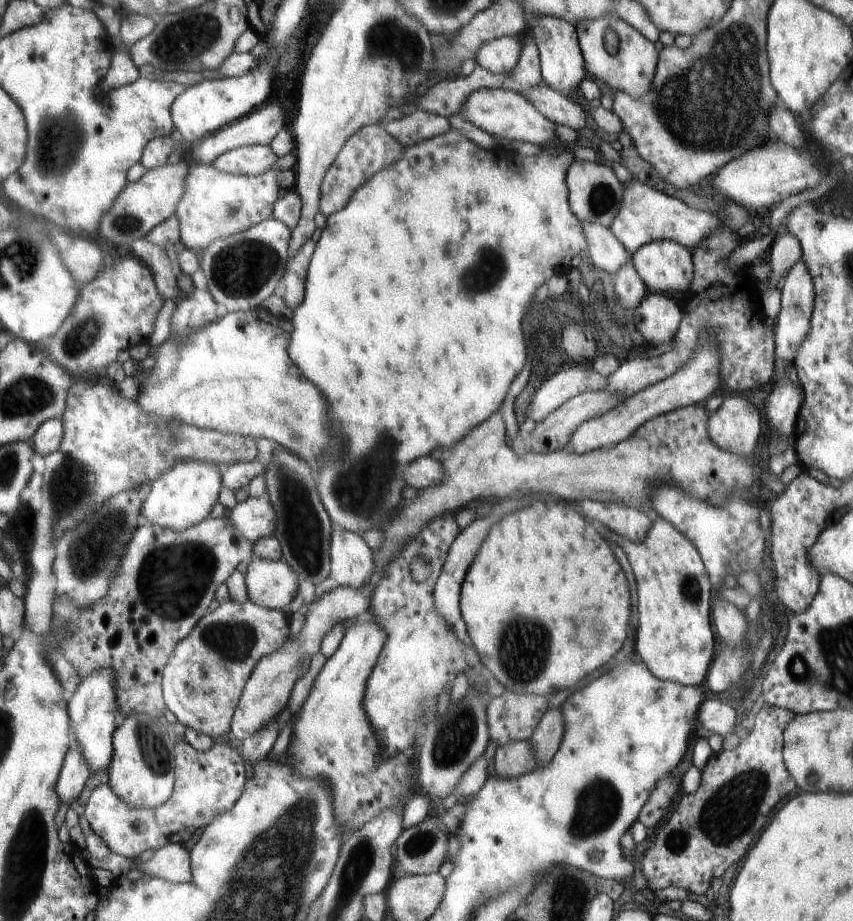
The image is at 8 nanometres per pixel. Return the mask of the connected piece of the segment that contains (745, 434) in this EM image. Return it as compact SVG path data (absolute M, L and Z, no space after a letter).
M724 394L723 404L709 413L707 433L711 441L730 453L752 452L760 432L758 410L744 395Z

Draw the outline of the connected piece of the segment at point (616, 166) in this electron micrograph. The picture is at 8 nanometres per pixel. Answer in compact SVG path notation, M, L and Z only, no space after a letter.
M614 161L610 166L612 170L616 170L615 174L620 174L620 182L624 190L623 202L619 206L620 218L616 218L616 222L612 221L609 229L630 255L638 252L644 245L662 239L680 243L689 249L698 249L718 228L724 228L722 222L718 224L720 216L712 216L710 211L688 206L681 199L646 186L639 179L634 178L627 167L619 162Z

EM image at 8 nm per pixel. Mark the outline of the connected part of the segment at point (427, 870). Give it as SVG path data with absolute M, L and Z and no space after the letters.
M434 814L428 816L420 824L411 826L402 830L395 842L394 848L397 850L394 862L394 876L410 874L410 875L427 875L438 873L440 866L448 859L448 837L446 829L442 828L442 824L438 824L438 817Z

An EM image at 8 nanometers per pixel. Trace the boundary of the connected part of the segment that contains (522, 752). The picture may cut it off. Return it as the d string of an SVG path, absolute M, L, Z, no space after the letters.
M529 740L507 742L496 749L493 759L495 772L505 779L517 779L536 768Z

